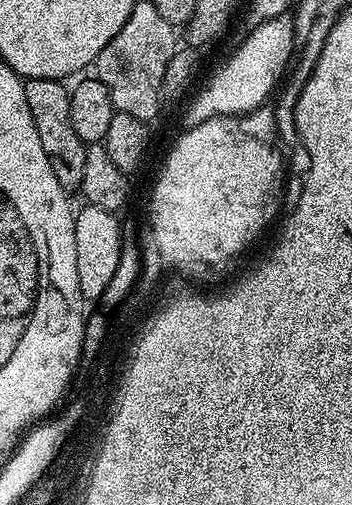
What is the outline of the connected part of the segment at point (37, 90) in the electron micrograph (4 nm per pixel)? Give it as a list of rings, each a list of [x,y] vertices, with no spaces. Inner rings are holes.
[[[53,79],[24,80],[25,103],[29,103],[29,115],[33,115],[33,123],[37,127],[37,135],[41,135],[41,147],[45,147],[45,155],[49,155],[49,167],[53,167],[53,175],[57,175],[57,183],[68,191],[79,189],[81,175],[85,172],[85,155],[87,145],[73,131],[73,119],[69,119],[68,86],[63,81]]]

